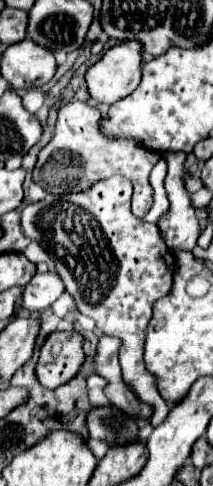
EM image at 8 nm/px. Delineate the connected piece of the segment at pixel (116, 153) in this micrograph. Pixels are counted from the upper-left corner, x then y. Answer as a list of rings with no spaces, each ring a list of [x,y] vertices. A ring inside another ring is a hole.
[[[69,102],[59,110],[55,136],[51,142],[39,152],[33,180],[51,194],[63,194],[63,192],[79,192],[87,190],[87,186],[95,184],[101,178],[109,178],[115,172],[123,174],[133,182],[133,200],[131,200],[131,212],[135,218],[143,218],[151,204],[153,204],[153,190],[149,186],[149,172],[157,164],[159,156],[149,154],[149,150],[143,150],[141,146],[135,146],[135,142],[107,142],[103,140],[103,134],[99,134],[99,110],[89,106],[87,102]]]

